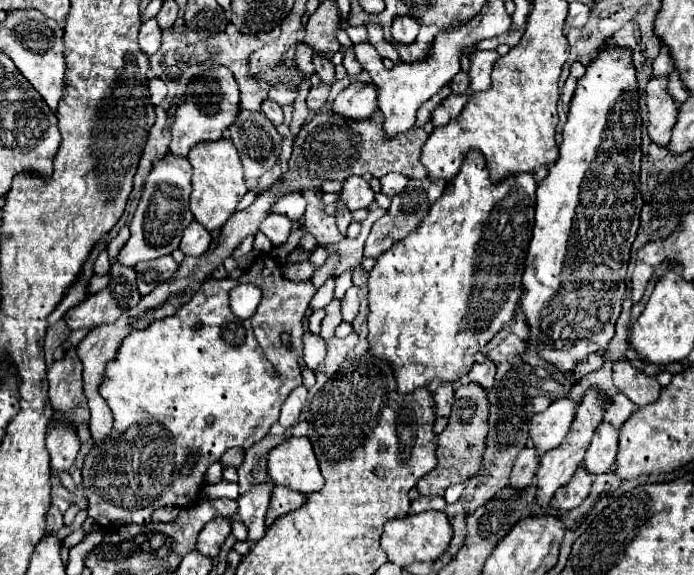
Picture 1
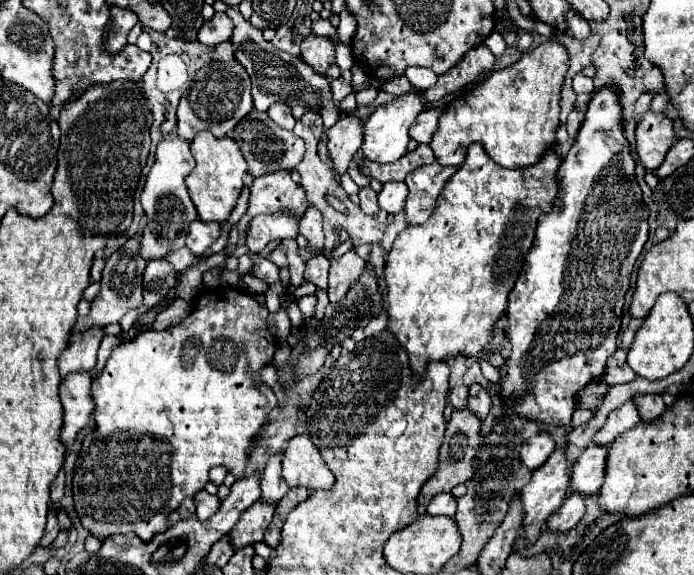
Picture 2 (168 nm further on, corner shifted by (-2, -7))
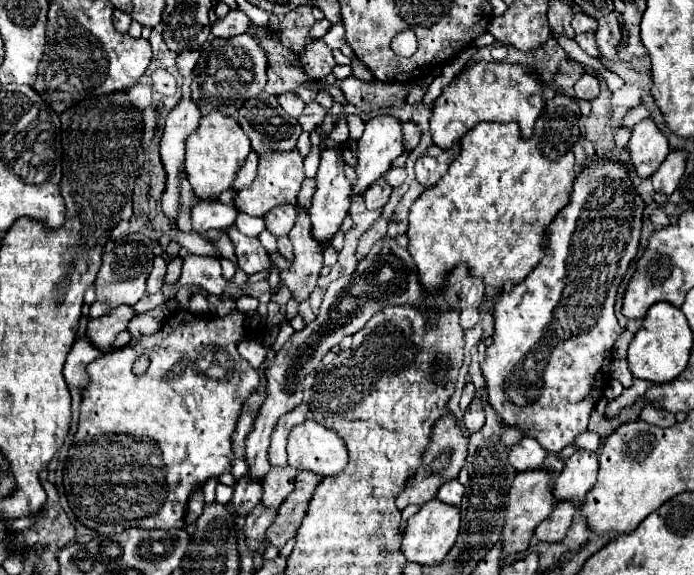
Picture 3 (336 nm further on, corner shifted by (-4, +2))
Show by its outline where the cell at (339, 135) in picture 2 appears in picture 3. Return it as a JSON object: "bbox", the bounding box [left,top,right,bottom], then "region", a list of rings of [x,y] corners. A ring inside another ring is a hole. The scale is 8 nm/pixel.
{"bbox":[308,148,350,246],"region":[[[328,148],[322,152],[320,168],[316,174],[316,192],[312,196],[312,204],[308,208],[308,214],[312,218],[312,238],[316,242],[320,242],[322,246],[326,246],[326,242],[330,242],[338,234],[342,220],[348,216],[348,208],[350,208],[350,198],[348,198],[350,182],[344,174],[342,162],[344,162],[344,158],[334,148]]]}

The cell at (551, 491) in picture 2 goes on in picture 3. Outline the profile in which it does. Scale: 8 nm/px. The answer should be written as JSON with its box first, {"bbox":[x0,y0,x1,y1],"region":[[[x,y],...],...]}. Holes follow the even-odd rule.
{"bbox":[502,470,556,558],"region":[[[546,470],[516,474],[512,488],[510,488],[510,500],[508,500],[508,508],[506,508],[504,526],[502,526],[502,554],[504,554],[504,558],[510,554],[524,552],[530,546],[530,538],[534,534],[534,528],[542,520],[546,520],[550,516],[550,512],[554,510],[556,500],[554,500],[552,488],[550,488],[550,480],[552,480],[552,474]]]}

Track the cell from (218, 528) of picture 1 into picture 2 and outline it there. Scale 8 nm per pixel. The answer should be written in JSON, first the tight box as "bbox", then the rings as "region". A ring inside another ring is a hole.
{"bbox":[230,505,274,549],"region":[[[252,505],[242,515],[240,521],[230,531],[230,545],[232,549],[242,549],[254,541],[262,541],[268,523],[272,521],[274,505]]]}

